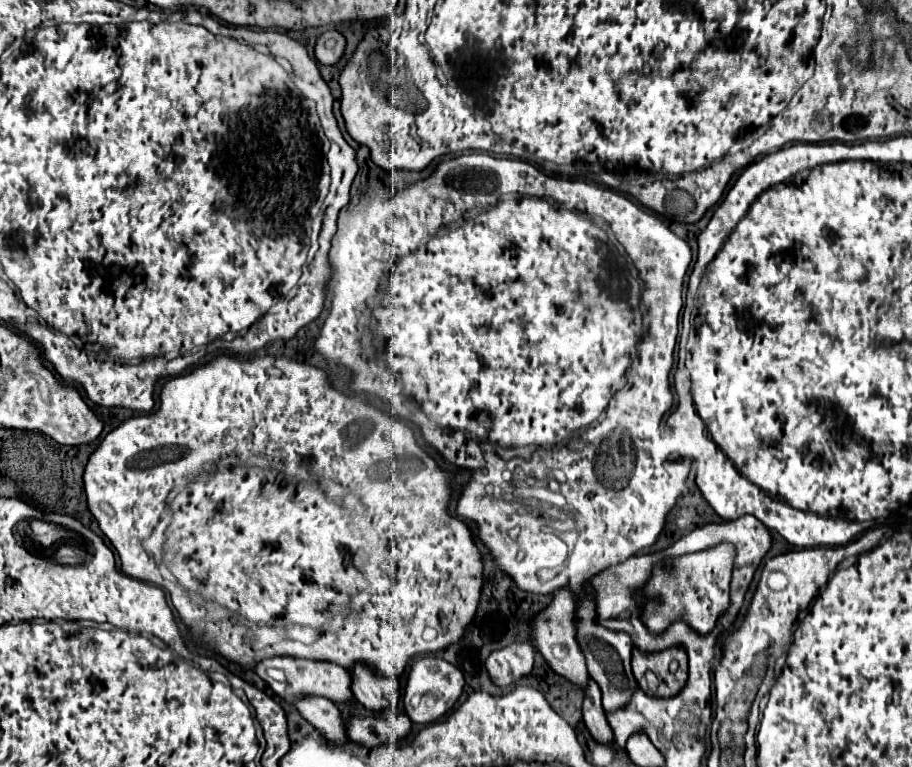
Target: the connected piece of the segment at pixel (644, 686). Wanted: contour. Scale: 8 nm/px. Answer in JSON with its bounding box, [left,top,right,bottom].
[631,648,687,698]

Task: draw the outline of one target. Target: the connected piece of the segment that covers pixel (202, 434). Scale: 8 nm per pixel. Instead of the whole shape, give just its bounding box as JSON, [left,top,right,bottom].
[83,356,485,690]

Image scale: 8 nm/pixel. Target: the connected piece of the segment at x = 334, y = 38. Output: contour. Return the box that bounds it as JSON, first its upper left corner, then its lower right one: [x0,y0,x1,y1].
[315,30,345,66]

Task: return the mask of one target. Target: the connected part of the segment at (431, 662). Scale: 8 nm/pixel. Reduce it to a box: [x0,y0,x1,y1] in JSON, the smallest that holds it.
[405,656,465,724]

